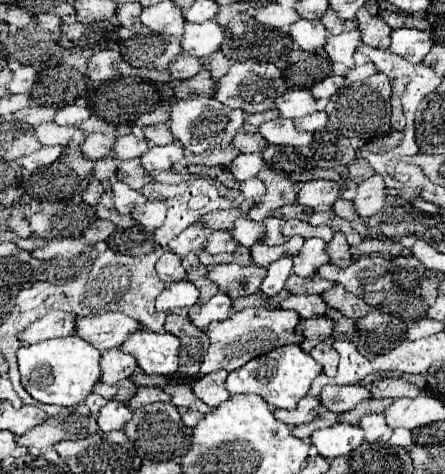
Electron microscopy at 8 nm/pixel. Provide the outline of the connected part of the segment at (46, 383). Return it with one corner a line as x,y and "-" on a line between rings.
79,335
65,339
49,339
35,345
23,345
17,351
21,383
39,403
53,403
63,407
81,405
101,377
101,353

